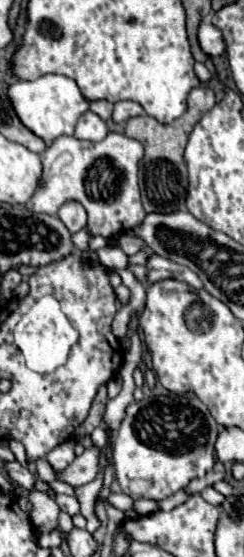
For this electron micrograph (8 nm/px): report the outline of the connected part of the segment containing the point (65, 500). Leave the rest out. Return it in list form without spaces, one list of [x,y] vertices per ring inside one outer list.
[[[55,495],[55,503],[61,507],[61,511],[67,511],[69,515],[77,515],[79,513],[79,503],[71,495]]]

